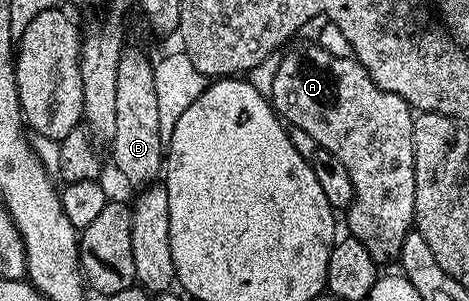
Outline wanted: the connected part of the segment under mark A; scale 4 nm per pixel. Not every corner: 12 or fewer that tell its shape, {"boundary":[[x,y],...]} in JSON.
{"boundary":[[300,43],[272,108],[350,171],[378,263],[413,232],[413,110],[351,55]]}

